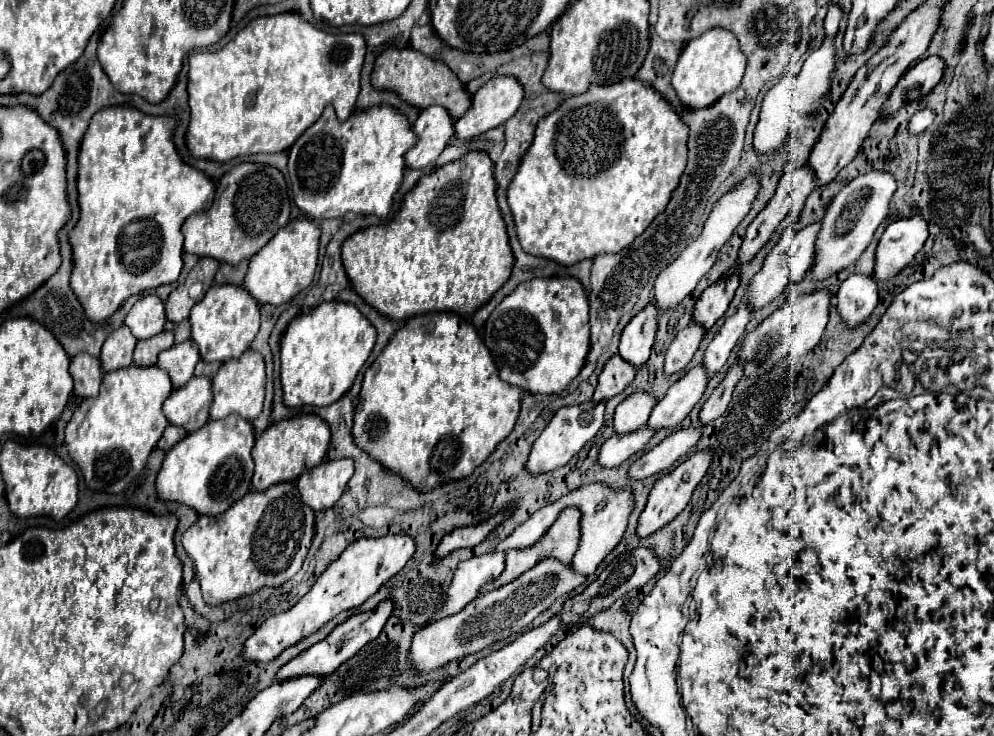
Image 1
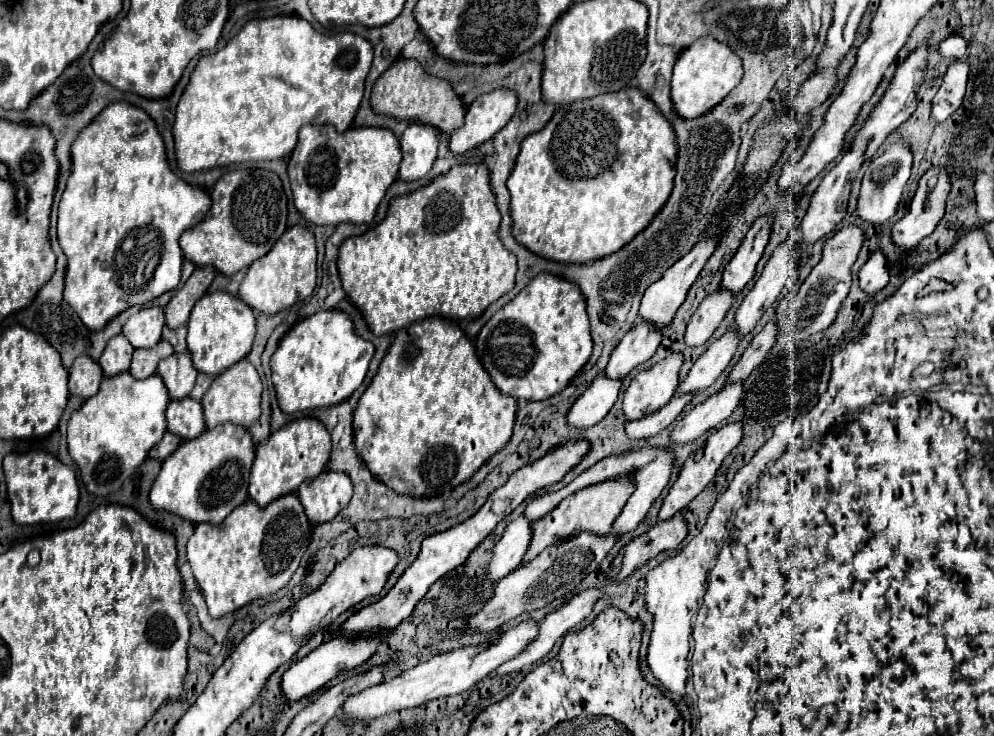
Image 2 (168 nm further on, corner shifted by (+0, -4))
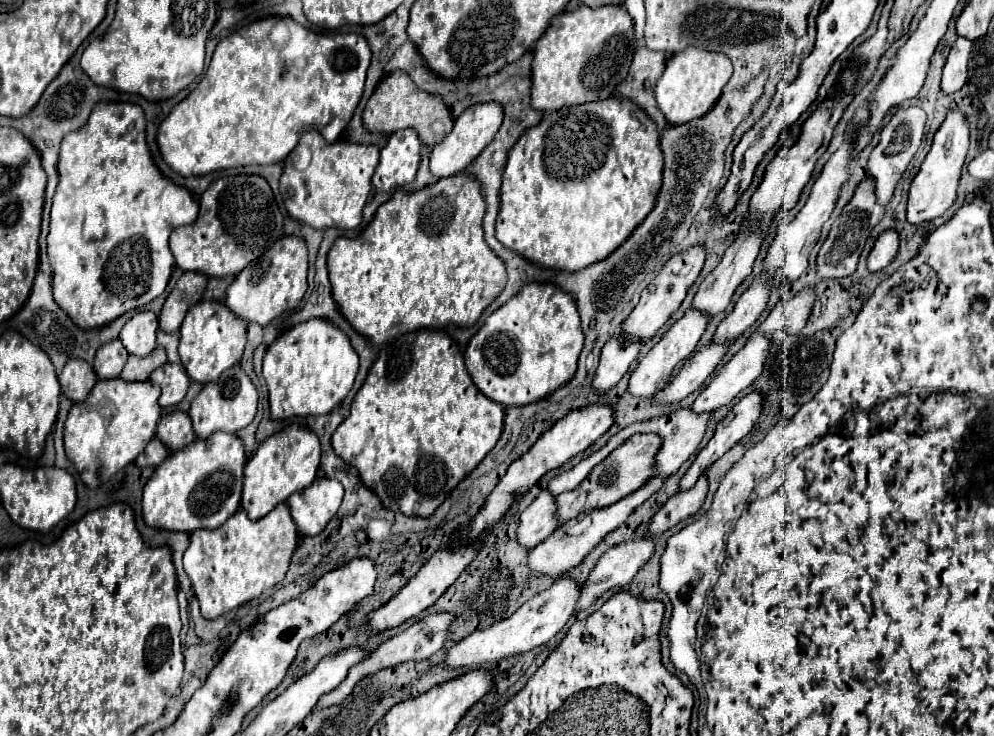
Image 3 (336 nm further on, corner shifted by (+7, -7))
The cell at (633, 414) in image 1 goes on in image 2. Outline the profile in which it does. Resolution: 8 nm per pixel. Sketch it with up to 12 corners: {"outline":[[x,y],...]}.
{"outline":[[682,352],[636,374],[624,414],[638,420],[674,396]]}

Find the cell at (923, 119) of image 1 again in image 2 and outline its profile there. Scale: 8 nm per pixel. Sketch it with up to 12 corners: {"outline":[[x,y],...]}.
{"outline":[[948,66],[934,96],[932,118],[944,122],[962,106],[970,66]]}

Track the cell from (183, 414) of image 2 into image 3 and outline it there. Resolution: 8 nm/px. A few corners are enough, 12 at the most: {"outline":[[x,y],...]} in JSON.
{"outline":[[173,411],[159,421],[157,437],[179,451],[195,441],[191,419]]}

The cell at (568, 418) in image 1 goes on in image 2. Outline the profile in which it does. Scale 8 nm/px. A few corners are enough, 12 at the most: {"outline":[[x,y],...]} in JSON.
{"outline":[[604,372],[568,412],[568,424],[588,428],[614,406],[620,378]]}

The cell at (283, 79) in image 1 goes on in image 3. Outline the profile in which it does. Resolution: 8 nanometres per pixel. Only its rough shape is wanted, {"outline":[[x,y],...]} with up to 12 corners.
{"outline":[[267,17],[219,41],[165,117],[167,165],[207,175],[337,141],[363,35]]}

